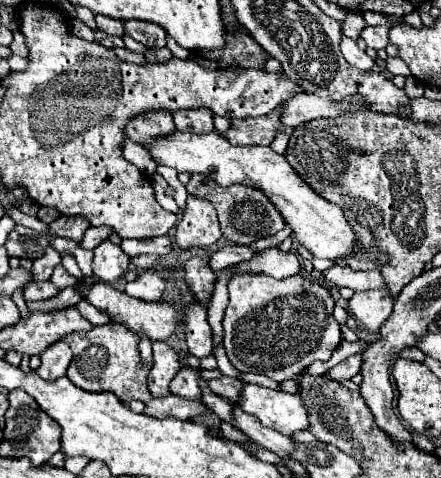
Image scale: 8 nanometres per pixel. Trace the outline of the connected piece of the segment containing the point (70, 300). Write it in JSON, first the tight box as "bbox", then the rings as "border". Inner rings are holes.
{"bbox":[27,288,81,312],"border":[[[65,288],[49,300],[29,302],[27,306],[29,306],[31,312],[53,312],[53,310],[67,310],[67,308],[75,306],[79,300],[81,300],[81,296],[75,292],[75,288]]]}

